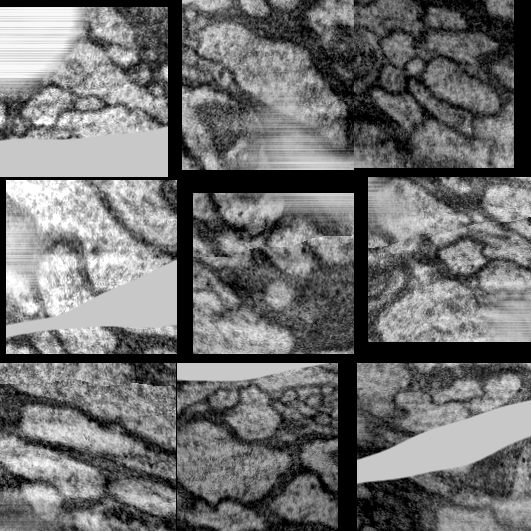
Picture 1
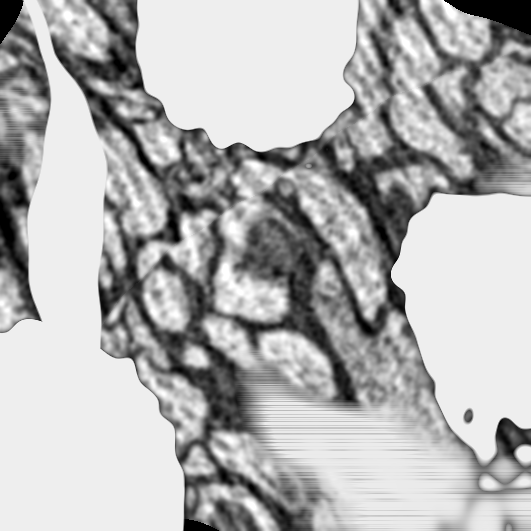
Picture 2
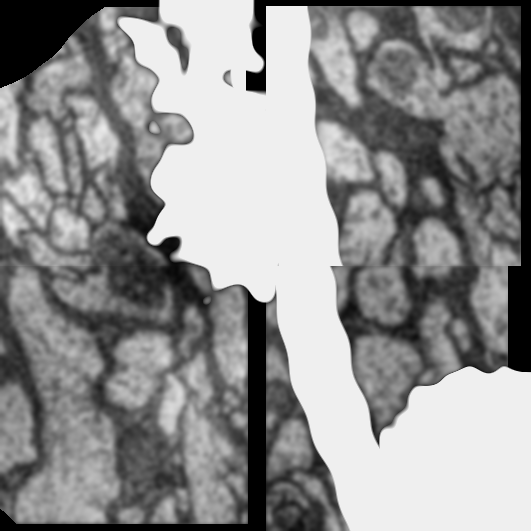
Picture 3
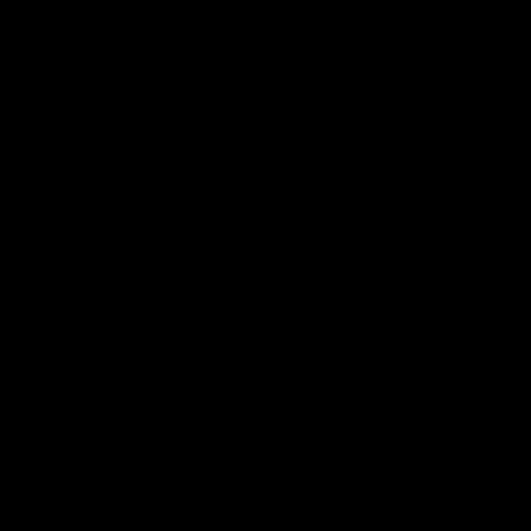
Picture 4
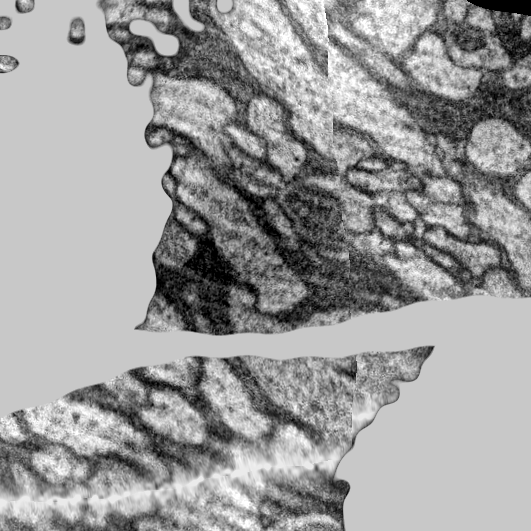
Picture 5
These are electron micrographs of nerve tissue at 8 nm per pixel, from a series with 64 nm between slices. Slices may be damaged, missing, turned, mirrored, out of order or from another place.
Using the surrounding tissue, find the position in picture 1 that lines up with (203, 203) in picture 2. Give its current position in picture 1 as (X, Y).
(186, 90)

